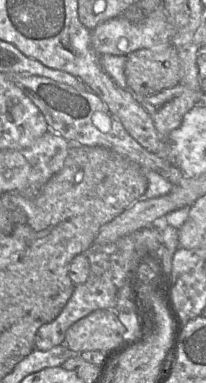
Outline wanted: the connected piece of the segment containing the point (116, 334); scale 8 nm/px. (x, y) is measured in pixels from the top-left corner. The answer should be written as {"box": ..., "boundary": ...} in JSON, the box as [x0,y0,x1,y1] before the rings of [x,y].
{"box":[62,309,125,357],"boundary":[[[98,309],[71,325],[62,344],[76,352],[103,351],[106,357],[122,346],[125,333],[115,309]]]}

